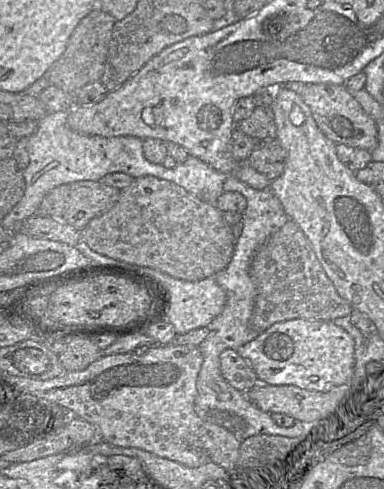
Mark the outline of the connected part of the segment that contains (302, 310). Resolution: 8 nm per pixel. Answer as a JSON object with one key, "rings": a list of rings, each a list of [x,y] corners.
{"rings":[[[292,220],[271,235],[256,252],[250,266],[250,277],[256,288],[256,299],[249,327],[259,334],[285,320],[333,321],[351,313],[351,305],[338,294],[308,239]]]}

